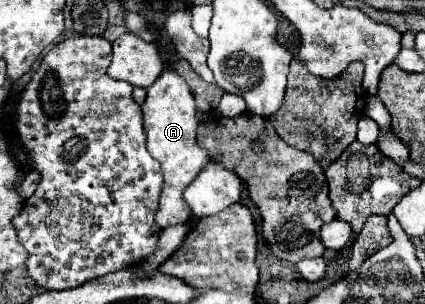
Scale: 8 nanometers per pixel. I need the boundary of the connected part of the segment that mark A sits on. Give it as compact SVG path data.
M165 69L159 75L159 79L151 87L147 87L147 99L141 105L141 109L143 109L143 129L147 131L147 151L151 153L153 159L161 163L163 173L163 189L155 211L155 223L159 225L159 229L189 223L191 209L183 199L183 191L197 177L201 167L205 167L211 161L207 151L195 139L199 121L193 95L187 83L173 69Z

